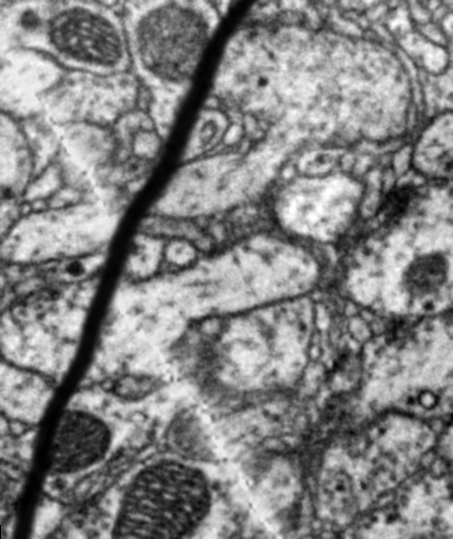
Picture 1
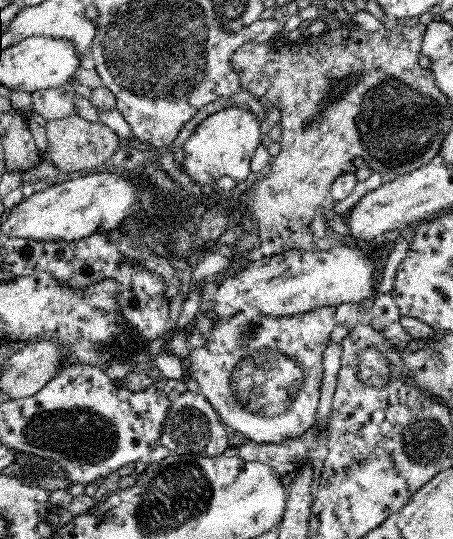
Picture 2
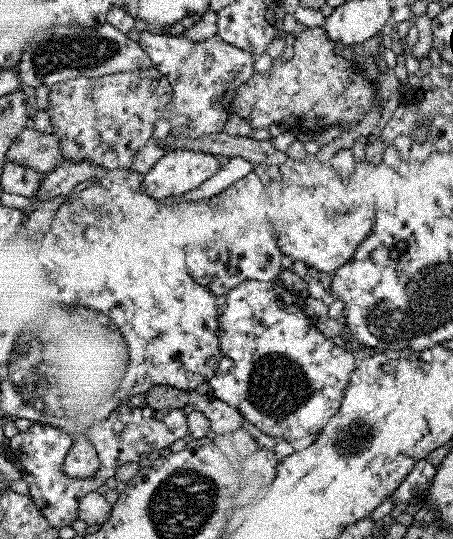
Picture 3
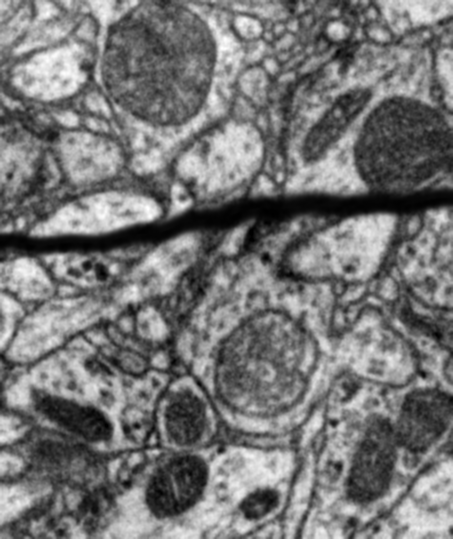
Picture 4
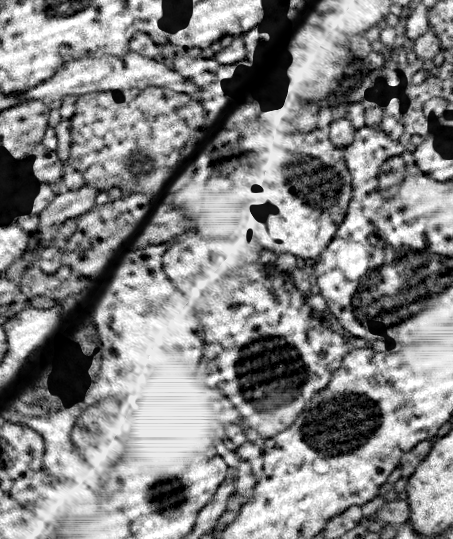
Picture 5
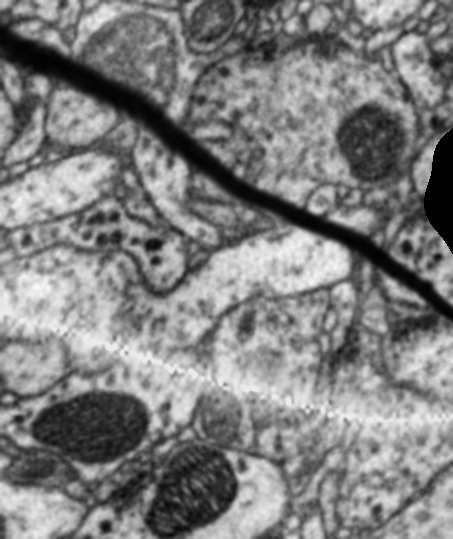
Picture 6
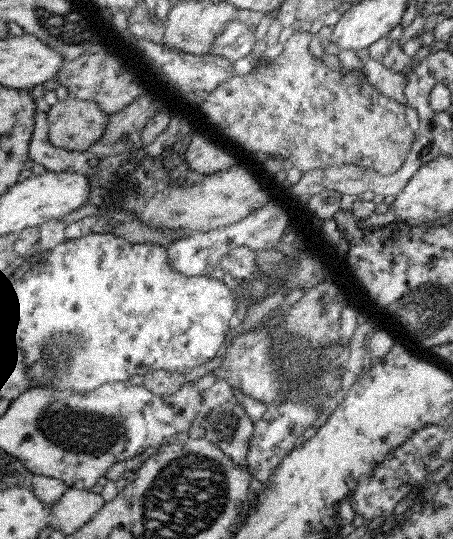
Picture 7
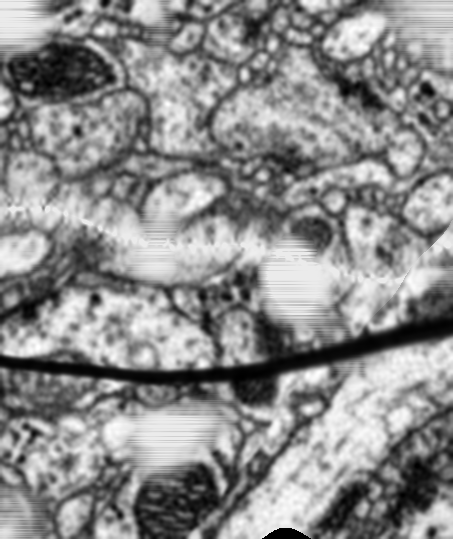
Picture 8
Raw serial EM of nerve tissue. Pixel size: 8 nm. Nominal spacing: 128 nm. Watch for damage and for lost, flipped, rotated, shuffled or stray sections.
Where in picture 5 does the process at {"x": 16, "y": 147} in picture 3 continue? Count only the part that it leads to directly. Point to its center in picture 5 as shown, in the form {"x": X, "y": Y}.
{"x": 41, "y": 166}

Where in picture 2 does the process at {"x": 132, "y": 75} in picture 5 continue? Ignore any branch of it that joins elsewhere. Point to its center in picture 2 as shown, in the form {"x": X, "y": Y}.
{"x": 63, "y": 16}

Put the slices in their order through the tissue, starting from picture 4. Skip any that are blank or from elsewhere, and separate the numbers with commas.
4, 2, 6, 1, 7, 8, 3, 5

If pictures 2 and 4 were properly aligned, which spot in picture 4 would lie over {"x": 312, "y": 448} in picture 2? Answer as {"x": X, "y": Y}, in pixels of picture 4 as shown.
{"x": 311, "y": 431}

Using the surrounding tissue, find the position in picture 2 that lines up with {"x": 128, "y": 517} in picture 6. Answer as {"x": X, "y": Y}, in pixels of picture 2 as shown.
{"x": 110, "y": 525}

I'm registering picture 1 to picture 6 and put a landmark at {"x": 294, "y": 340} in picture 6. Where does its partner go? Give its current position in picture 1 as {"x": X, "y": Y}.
{"x": 284, "y": 347}

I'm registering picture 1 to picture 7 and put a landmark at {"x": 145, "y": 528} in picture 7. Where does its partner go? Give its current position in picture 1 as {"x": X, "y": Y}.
{"x": 124, "y": 537}

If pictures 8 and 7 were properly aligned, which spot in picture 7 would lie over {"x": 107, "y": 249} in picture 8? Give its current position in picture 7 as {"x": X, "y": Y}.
{"x": 121, "y": 201}

